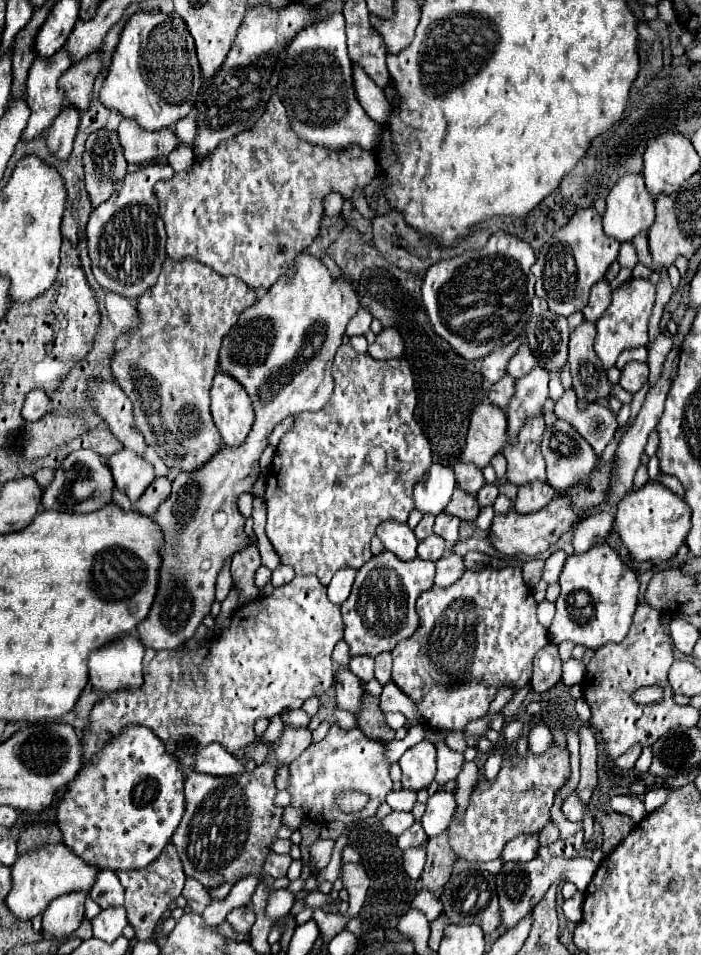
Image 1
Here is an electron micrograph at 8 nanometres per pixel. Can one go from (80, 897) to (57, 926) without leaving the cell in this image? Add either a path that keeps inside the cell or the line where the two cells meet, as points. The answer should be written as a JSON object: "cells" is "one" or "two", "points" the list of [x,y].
{"cells":"one","points":[[60,917]]}

